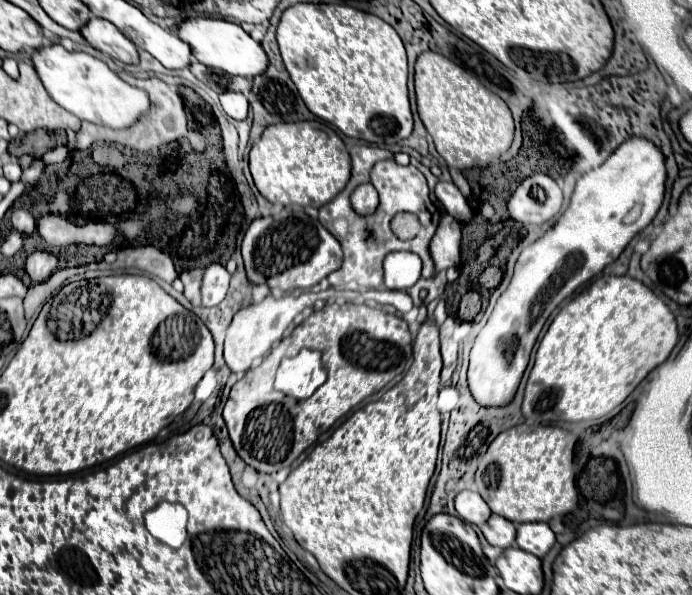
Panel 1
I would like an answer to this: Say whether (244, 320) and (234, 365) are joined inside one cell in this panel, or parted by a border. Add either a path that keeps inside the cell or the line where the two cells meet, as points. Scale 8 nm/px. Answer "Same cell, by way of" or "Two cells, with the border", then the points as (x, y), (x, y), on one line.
Same cell, by way of (244, 343)

